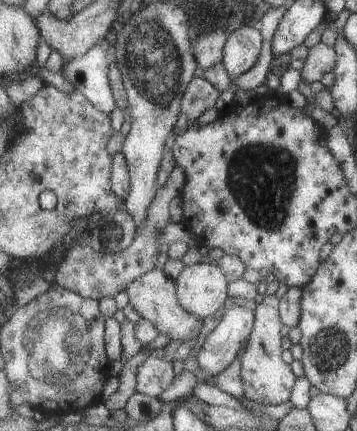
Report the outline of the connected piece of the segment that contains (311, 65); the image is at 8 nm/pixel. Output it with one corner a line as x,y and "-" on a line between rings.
319,42
309,49
307,57
303,60
301,80
310,84
321,80
325,74
333,73
338,61
338,50

